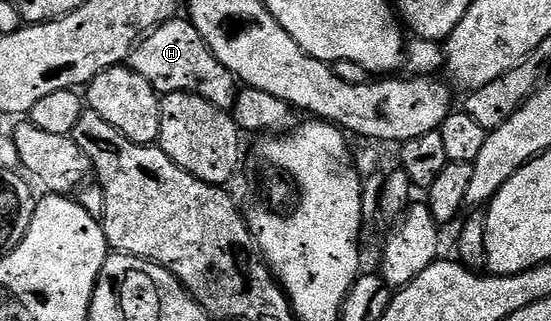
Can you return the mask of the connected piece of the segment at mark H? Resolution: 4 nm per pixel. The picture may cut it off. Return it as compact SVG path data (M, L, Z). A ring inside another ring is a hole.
M176 17L143 36L135 50L129 56L129 66L145 81L149 81L159 92L160 96L172 95L178 91L189 91L214 107L224 109L234 108L237 94L235 75L205 45L201 33L192 25L190 18Z

